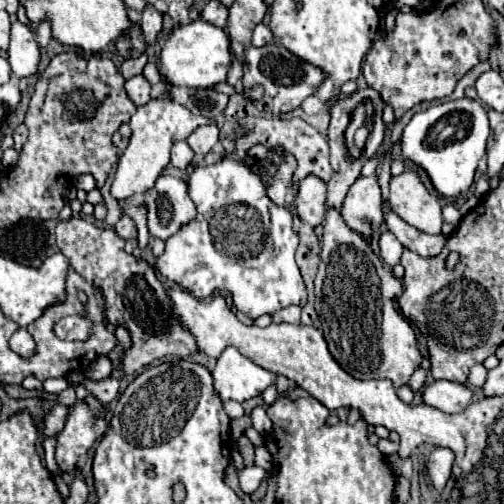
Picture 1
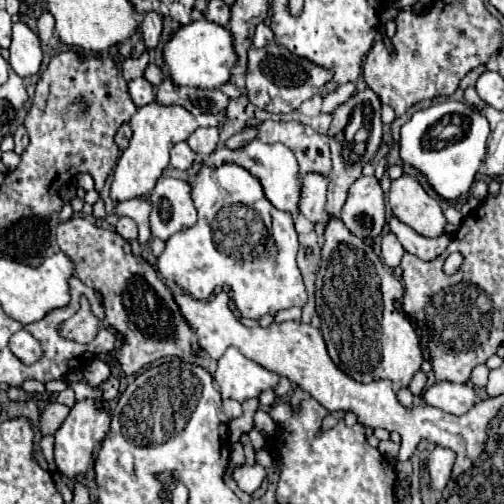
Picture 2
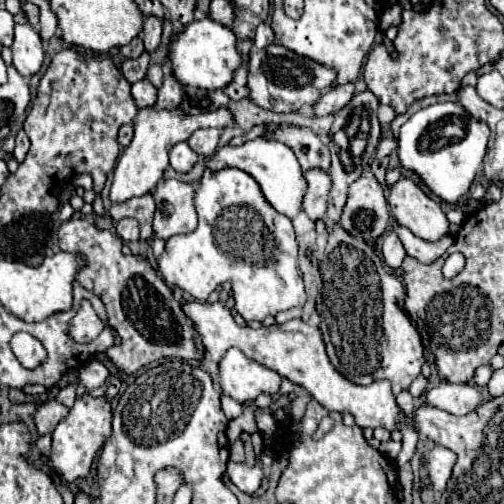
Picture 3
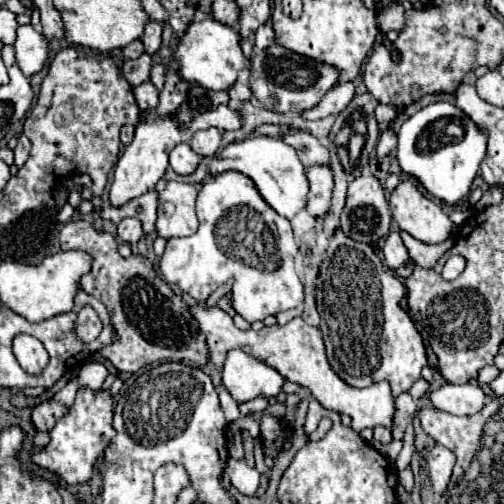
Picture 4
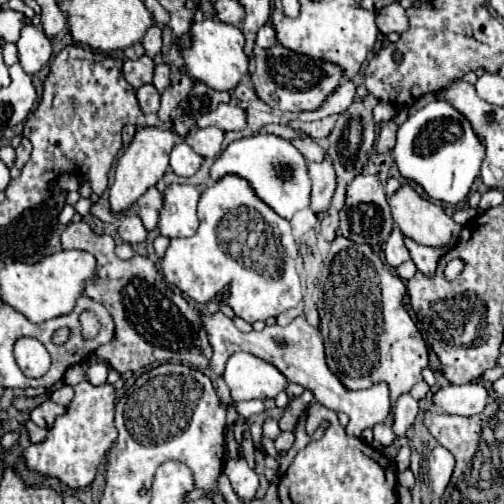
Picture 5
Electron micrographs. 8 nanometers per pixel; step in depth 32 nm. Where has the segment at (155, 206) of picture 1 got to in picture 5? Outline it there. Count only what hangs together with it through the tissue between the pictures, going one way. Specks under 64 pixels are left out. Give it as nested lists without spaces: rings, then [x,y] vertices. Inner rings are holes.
[[[170,184],[164,192],[164,208],[158,222],[160,234],[168,238],[192,236],[198,228],[196,204],[200,200],[200,190],[190,184]]]

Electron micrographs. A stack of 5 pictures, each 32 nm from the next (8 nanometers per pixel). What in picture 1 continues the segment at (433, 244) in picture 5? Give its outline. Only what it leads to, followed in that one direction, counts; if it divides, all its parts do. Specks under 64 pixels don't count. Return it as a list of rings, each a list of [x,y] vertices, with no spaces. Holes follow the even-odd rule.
[[[402,172],[390,180],[388,204],[404,222],[412,224],[424,234],[442,232],[442,206],[436,196],[432,196],[420,182],[416,172]]]

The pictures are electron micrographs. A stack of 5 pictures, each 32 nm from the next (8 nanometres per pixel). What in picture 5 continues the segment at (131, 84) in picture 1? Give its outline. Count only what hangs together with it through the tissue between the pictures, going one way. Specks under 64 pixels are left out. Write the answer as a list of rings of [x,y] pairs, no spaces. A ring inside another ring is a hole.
[[[144,84],[136,90],[138,104],[144,114],[156,114],[160,110],[160,94],[152,84]]]

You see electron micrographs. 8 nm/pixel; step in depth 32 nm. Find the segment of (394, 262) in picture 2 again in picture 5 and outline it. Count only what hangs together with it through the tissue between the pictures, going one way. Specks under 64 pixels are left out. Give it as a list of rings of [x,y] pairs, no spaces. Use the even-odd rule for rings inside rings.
[[[394,228],[392,236],[388,238],[388,242],[386,242],[386,246],[384,246],[384,256],[386,256],[386,262],[388,262],[392,268],[398,268],[402,262],[410,260],[408,248],[406,248],[406,244],[404,244],[404,234],[402,234],[398,228]]]

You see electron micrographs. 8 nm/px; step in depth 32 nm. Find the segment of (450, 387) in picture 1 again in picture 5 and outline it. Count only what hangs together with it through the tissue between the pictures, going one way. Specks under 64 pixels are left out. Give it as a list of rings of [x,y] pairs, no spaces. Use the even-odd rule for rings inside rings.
[[[468,382],[462,386],[446,386],[434,394],[434,404],[448,414],[474,416],[480,414],[488,404],[488,390],[478,382]]]

